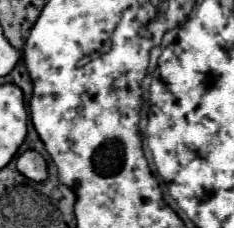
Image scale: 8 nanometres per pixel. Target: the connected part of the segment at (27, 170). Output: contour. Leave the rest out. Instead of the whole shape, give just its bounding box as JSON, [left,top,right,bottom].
[17,150,47,182]

